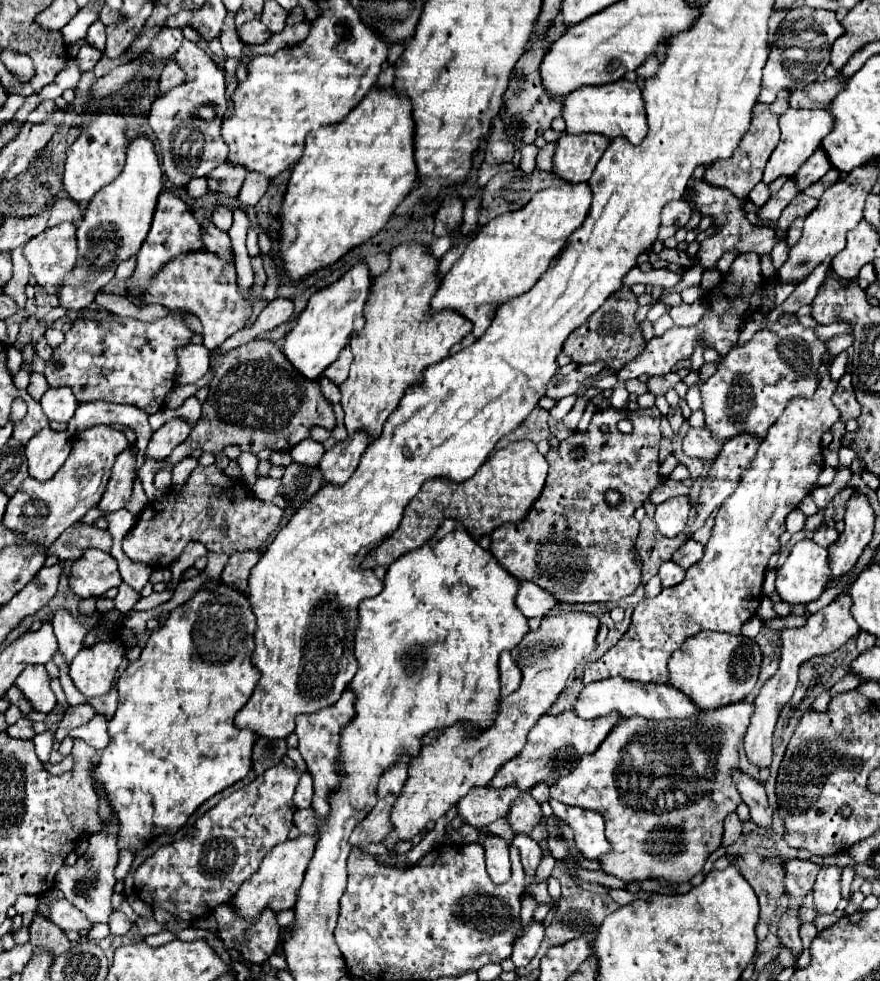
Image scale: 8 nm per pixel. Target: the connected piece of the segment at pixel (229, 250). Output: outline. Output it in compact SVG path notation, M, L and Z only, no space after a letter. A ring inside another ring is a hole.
M213 223L203 225L201 233L203 233L203 243L205 243L205 249L207 249L207 251L219 255L219 257L225 259L225 261L231 261L231 259L235 257L229 235L223 233L223 231L219 231L217 227L213 227Z

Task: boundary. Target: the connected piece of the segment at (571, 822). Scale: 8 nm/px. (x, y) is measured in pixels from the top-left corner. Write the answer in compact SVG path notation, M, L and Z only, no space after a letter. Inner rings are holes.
M549 799L549 805L553 807L553 813L573 829L575 843L587 859L597 859L611 851L611 843L605 839L605 821L597 811L571 807L557 799Z

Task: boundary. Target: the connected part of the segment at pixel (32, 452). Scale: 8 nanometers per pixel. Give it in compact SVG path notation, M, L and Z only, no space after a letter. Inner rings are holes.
M39 431L25 447L29 461L29 475L37 481L49 481L65 463L73 447L73 435L69 431Z

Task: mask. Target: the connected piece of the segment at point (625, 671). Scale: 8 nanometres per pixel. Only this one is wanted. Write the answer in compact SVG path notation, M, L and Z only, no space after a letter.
M823 365L819 387L813 399L791 399L791 403L787 405L787 411L783 411L775 427L771 427L771 431L759 445L759 451L755 453L755 459L749 465L749 469L741 473L737 489L723 501L719 515L715 517L713 535L709 543L705 545L705 555L701 557L701 561L697 561L695 565L687 569L687 575L679 585L671 589L663 589L655 599L643 599L635 607L629 631L601 659L585 665L583 683L601 681L601 679L609 679L615 675L623 675L627 679L643 681L643 683L667 683L667 659L677 647L683 645L687 637L693 637L705 629L725 631L731 635L741 633L743 623L749 617L753 617L761 605L763 575L765 575L771 555L779 551L779 535L785 531L785 517L793 509L797 509L797 505L801 503L805 495L813 491L813 485L823 469L821 435L829 431L833 423L839 421L841 417L839 409L831 403L831 395L835 393L835 389L837 389L837 383L831 381L829 367Z

